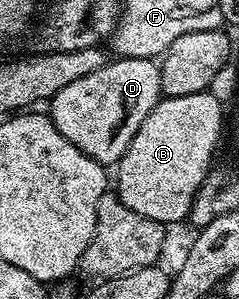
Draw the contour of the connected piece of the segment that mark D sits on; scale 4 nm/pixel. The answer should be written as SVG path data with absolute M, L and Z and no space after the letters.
M117 57L115 61L108 60L97 71L67 84L50 99L50 117L54 128L58 128L58 132L62 132L62 136L66 136L70 144L74 144L74 148L86 152L86 156L102 163L105 168L115 167L122 160L126 148L130 148L130 140L134 140L138 128L142 128L142 120L150 116L162 97L160 67L153 59Z

